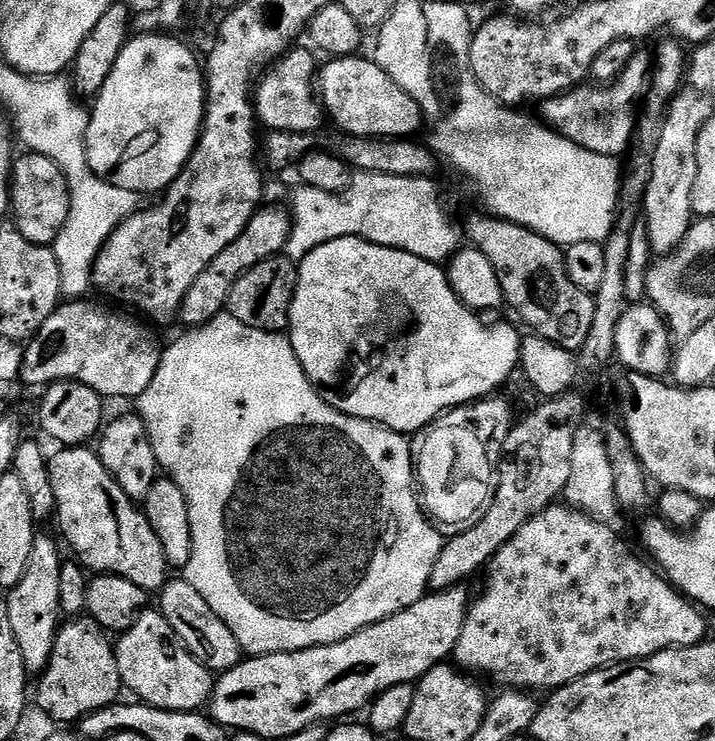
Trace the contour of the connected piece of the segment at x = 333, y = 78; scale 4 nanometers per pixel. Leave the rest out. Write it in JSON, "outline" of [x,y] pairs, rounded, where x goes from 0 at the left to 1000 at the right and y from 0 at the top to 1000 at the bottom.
{"outline":[[[499,73],[495,76],[473,76],[457,82],[459,88],[449,90],[445,97],[445,128],[453,142],[453,148],[460,163],[464,162],[471,167],[474,177],[477,179],[490,184],[517,184],[522,186],[576,186],[583,181],[582,177],[589,177],[590,173],[590,158],[587,154],[587,144],[585,138],[579,138],[579,132],[573,132],[573,127],[568,127],[568,121],[562,121],[562,116],[557,116],[551,111],[551,105],[545,105],[545,100],[540,100],[540,94],[534,94],[526,86],[524,80],[515,78],[515,81],[508,81],[508,74]]]}

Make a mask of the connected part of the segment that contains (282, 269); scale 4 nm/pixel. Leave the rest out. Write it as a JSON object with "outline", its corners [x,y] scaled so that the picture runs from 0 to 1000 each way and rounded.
{"outline":[[[400,343],[361,354],[361,359],[344,364],[333,381],[327,381],[319,404],[317,425],[333,429],[338,440],[350,440],[355,445],[396,449],[401,444],[406,413],[411,408],[415,366],[415,352],[407,351]]]}

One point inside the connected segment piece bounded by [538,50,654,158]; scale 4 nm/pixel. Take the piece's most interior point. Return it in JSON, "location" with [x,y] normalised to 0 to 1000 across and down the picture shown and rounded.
{"location":[843,161]}

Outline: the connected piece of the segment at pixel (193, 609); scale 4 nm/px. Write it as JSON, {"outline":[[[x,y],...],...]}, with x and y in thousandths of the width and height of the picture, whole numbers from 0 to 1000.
{"outline":[[[236,781],[224,795],[221,808],[222,825],[228,826],[232,839],[238,839],[246,860],[260,870],[266,883],[271,883],[271,888],[277,888],[277,893],[283,893],[298,910],[320,907],[329,896],[336,895],[338,876],[333,861],[327,861],[322,845],[316,845],[316,839],[310,839],[310,834],[305,834],[305,829],[299,829],[294,818],[288,818],[288,807],[283,807],[283,802],[277,802],[277,796],[271,796],[271,791],[266,791],[262,783]]]}

